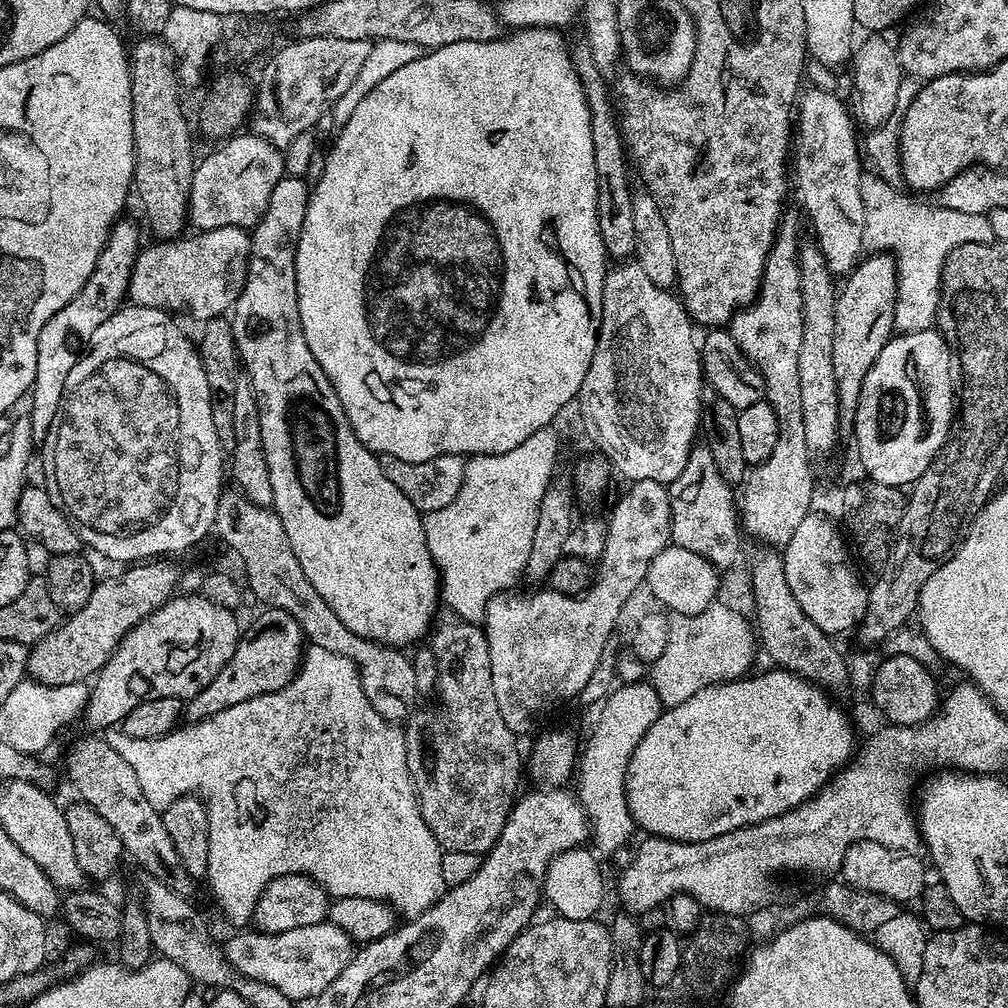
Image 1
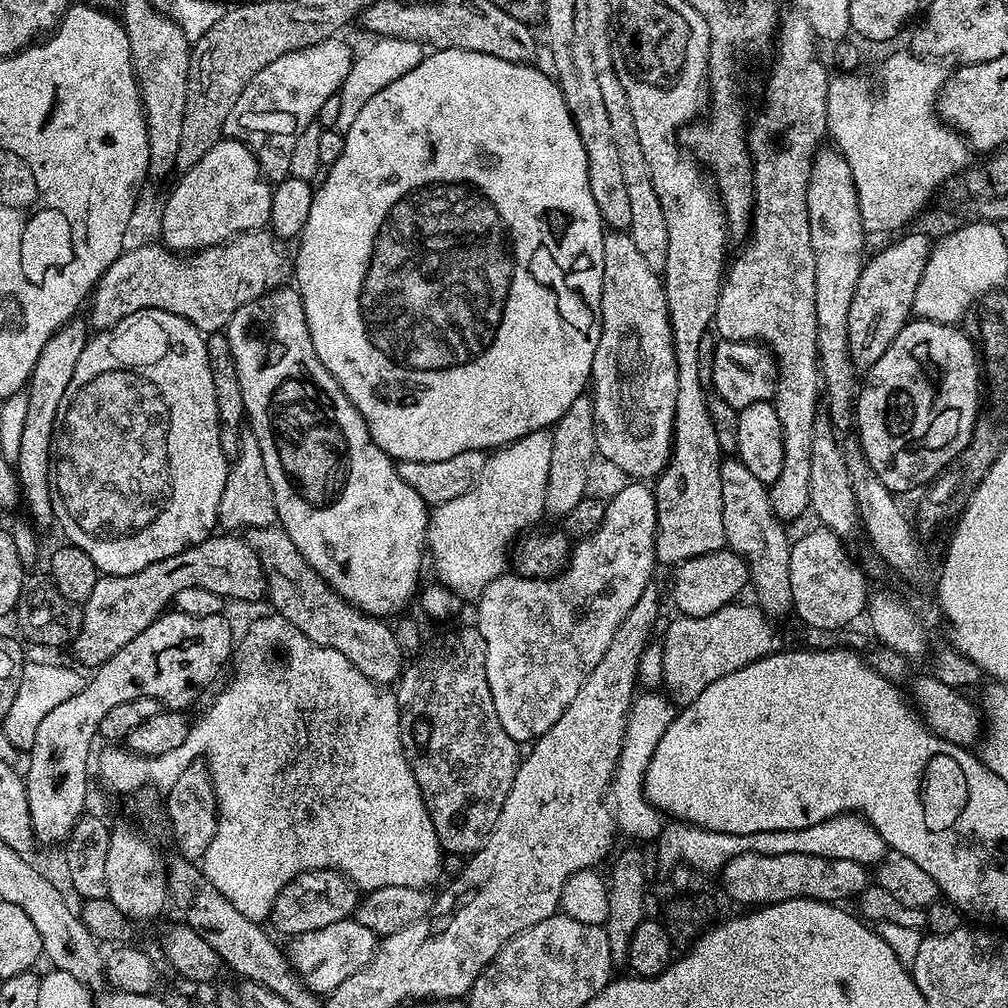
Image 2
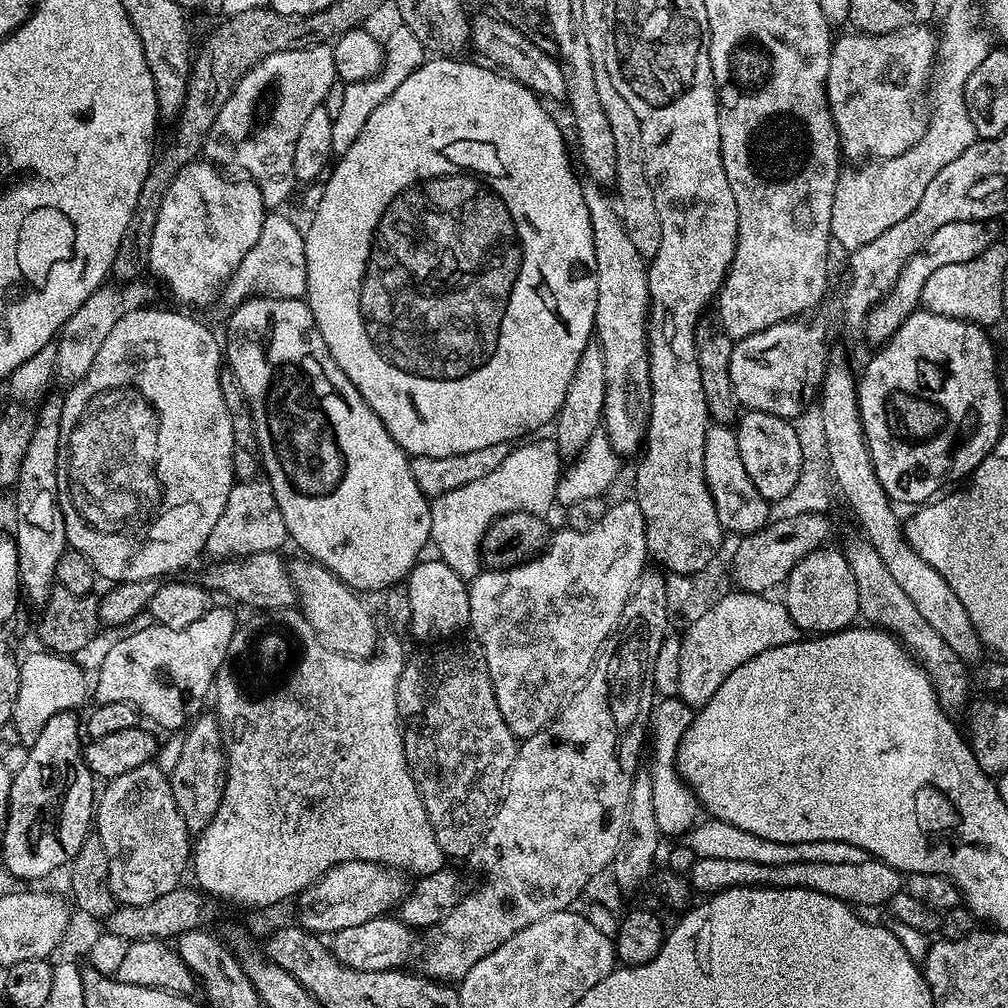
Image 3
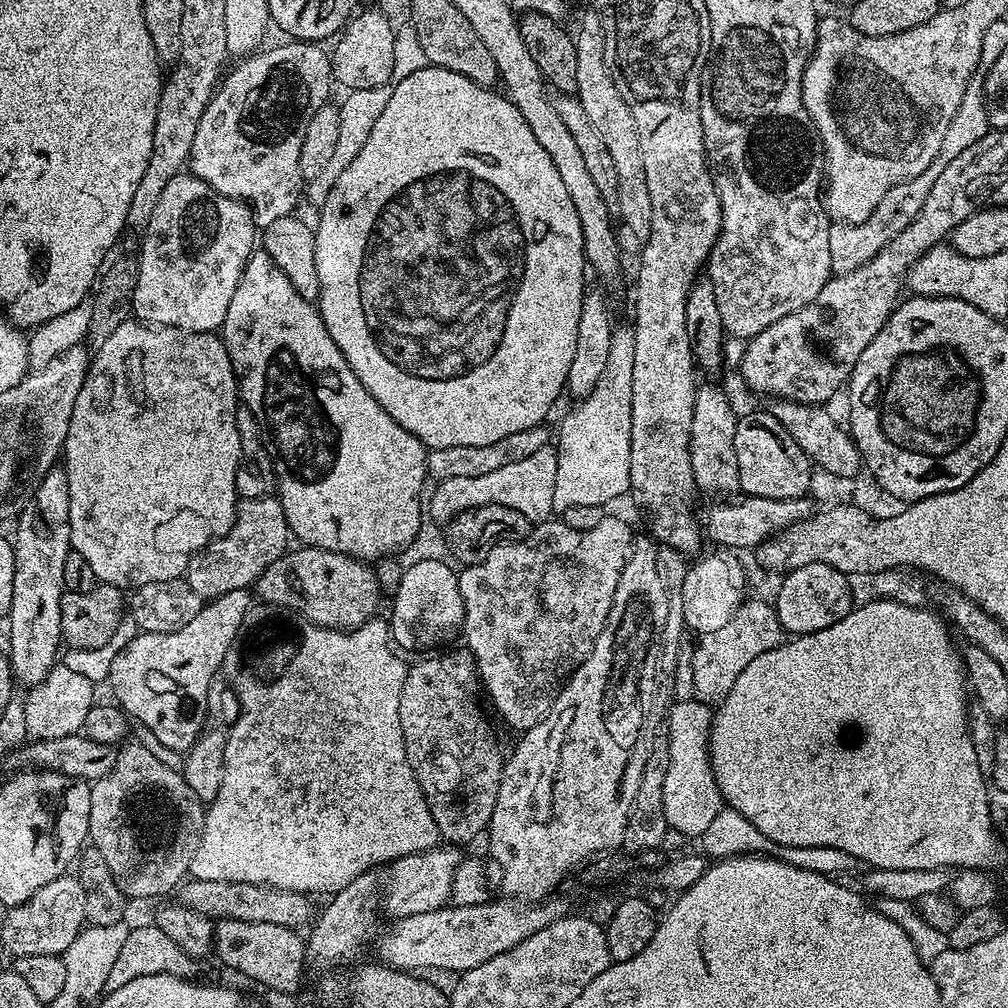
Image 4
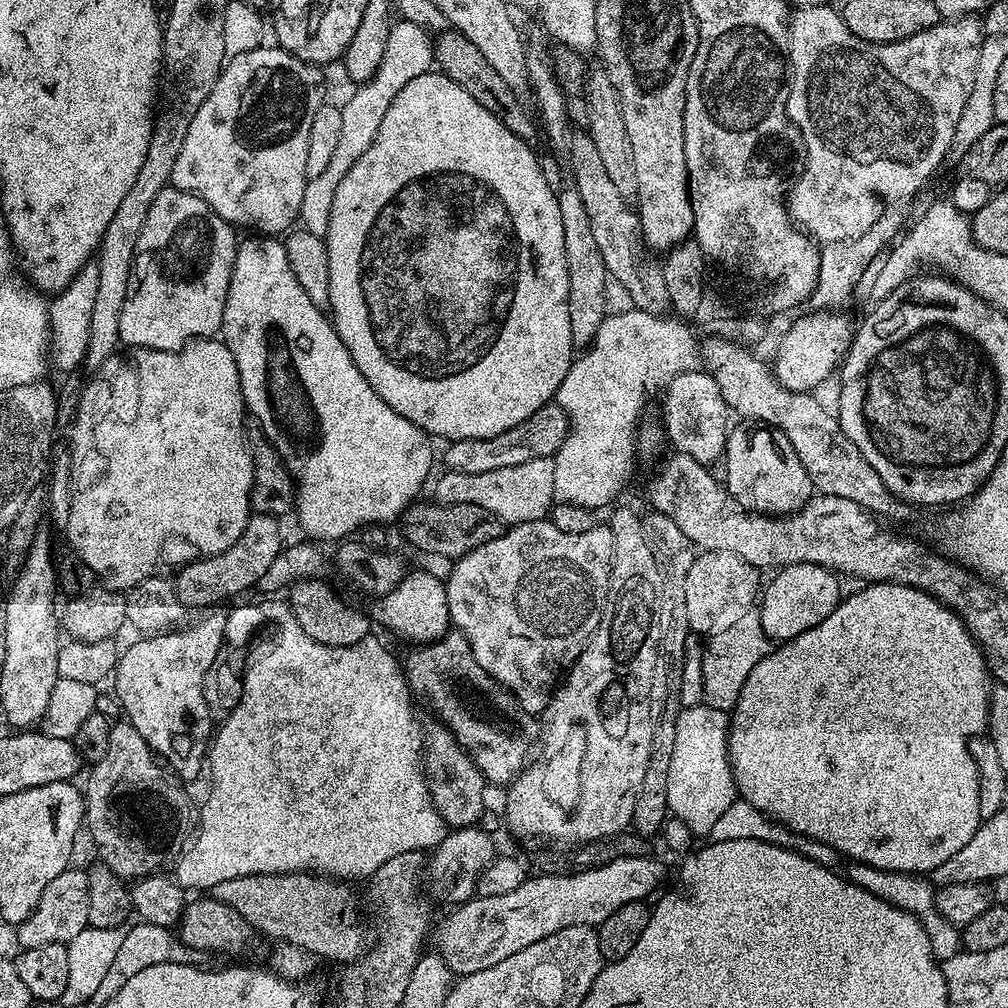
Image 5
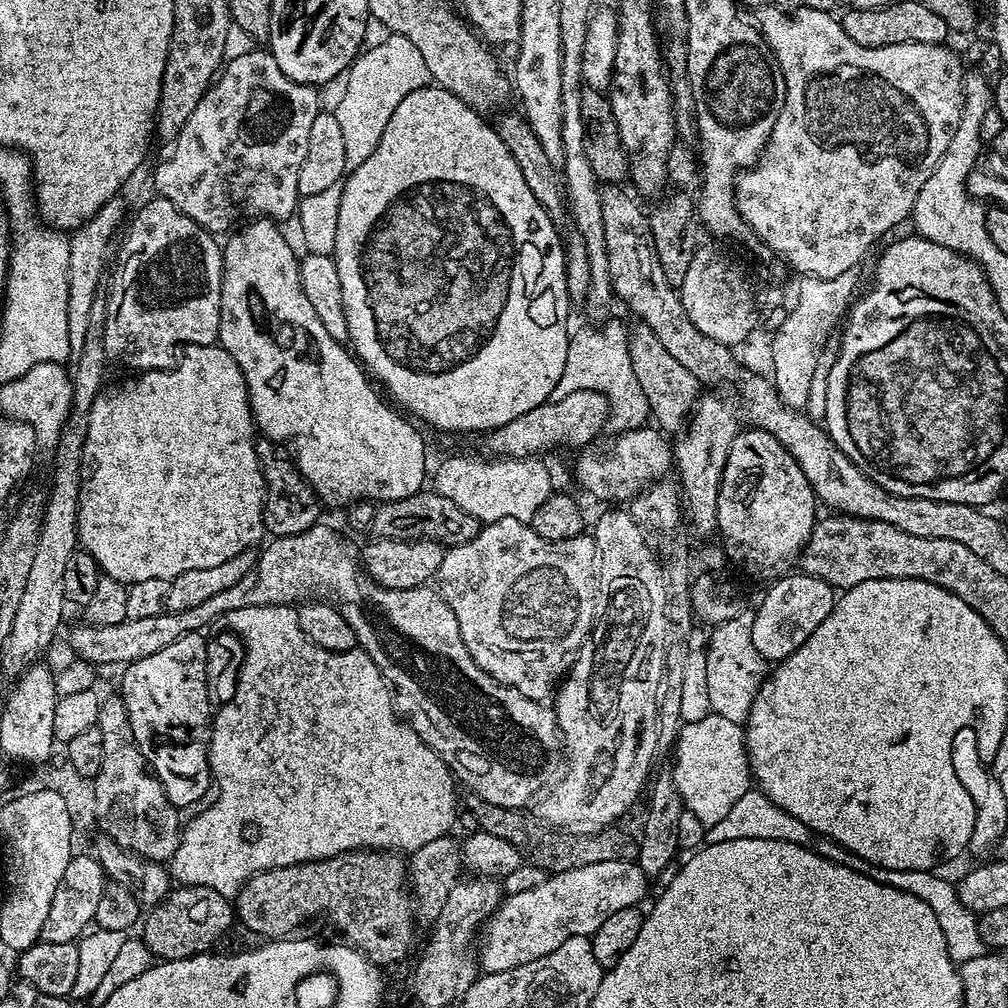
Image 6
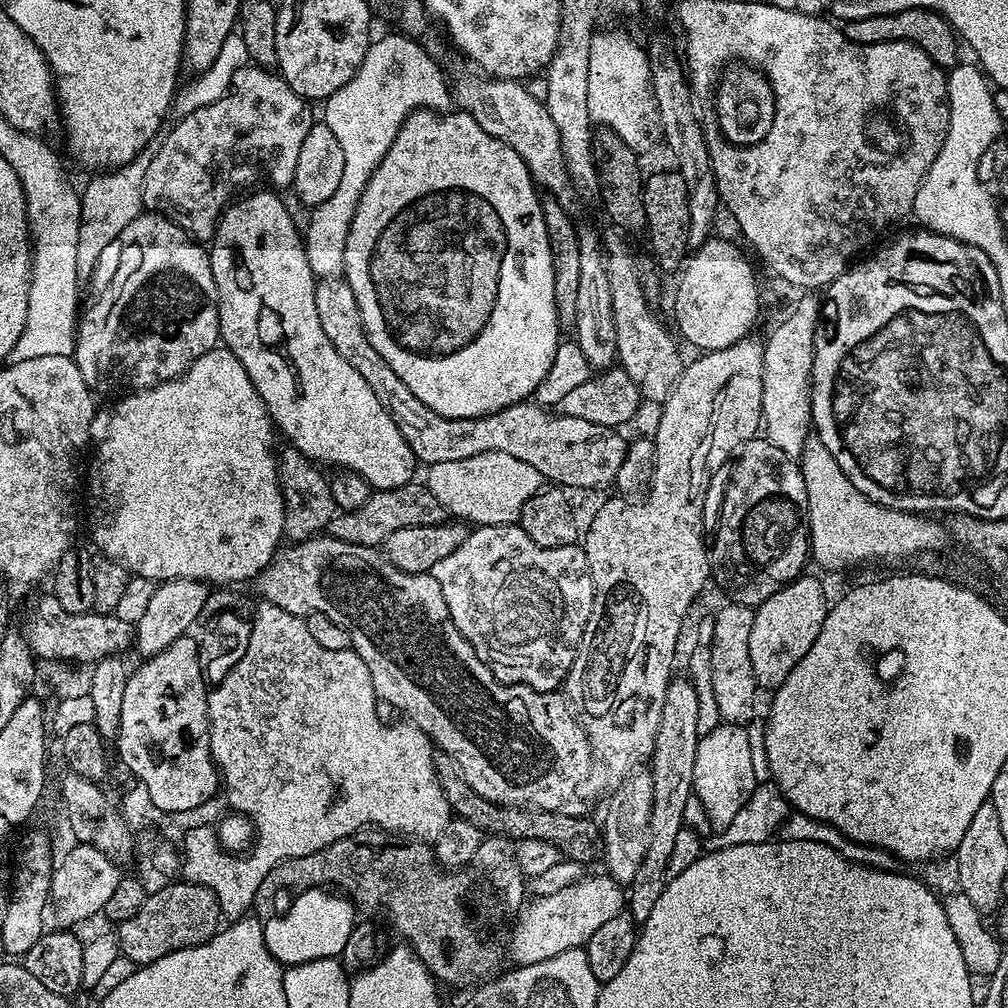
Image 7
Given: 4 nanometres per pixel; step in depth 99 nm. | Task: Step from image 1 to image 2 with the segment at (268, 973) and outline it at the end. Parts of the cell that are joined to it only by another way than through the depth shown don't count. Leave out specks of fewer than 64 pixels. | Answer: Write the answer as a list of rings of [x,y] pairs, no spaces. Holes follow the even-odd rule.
[[[354,918],[333,922],[322,929],[310,930],[287,941],[286,955],[292,969],[300,976],[303,984],[317,994],[333,992],[350,974],[358,974],[374,958],[378,937],[369,927],[362,926]]]

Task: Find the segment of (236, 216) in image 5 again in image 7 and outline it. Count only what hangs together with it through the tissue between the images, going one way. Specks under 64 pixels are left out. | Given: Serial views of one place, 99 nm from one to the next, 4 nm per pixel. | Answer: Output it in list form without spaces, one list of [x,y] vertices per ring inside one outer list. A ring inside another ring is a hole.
[[[259,66],[238,69],[222,98],[185,111],[185,116],[163,133],[141,187],[143,207],[168,217],[193,240],[211,241],[217,220],[237,194],[261,186],[281,190],[295,181],[298,154],[314,123],[308,108],[309,101],[294,94],[287,80],[275,71]]]

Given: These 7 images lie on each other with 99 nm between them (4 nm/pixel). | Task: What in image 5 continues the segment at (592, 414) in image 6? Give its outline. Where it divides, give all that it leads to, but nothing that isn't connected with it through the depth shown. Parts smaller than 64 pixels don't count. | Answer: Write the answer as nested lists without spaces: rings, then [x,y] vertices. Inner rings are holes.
[[[555,404],[540,407],[526,422],[511,427],[503,434],[488,439],[460,439],[451,441],[445,448],[445,467],[466,474],[484,474],[507,466],[532,462],[535,458],[553,457],[568,436],[568,416]]]

